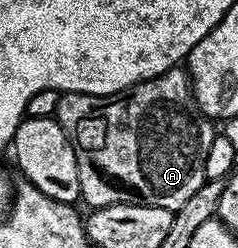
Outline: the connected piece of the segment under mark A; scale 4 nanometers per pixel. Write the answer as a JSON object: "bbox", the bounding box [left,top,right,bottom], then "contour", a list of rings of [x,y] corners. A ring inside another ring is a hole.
{"bbox":[57,67,215,210],"contour":[[[174,67],[146,81],[106,97],[86,93],[62,93],[57,121],[73,145],[79,167],[80,200],[93,209],[108,205],[154,205],[177,210],[205,182],[207,151],[215,136],[214,122],[202,113],[193,94],[193,82],[184,68]]]}

